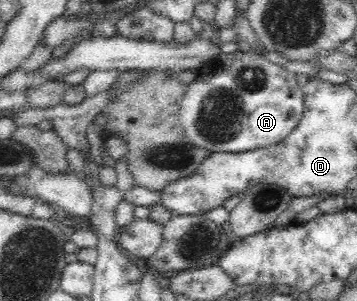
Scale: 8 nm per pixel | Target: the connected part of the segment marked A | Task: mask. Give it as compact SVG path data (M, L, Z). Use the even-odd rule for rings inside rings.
M254 50L218 55L195 72L195 79L187 86L181 102L179 122L192 144L211 153L244 152L278 144L292 134L303 117L304 91L298 85L296 75Z

